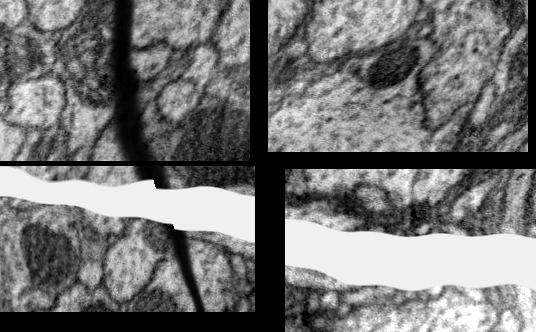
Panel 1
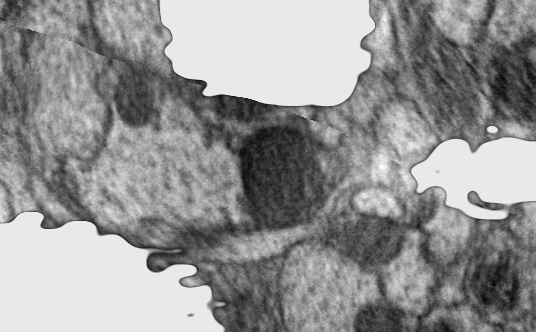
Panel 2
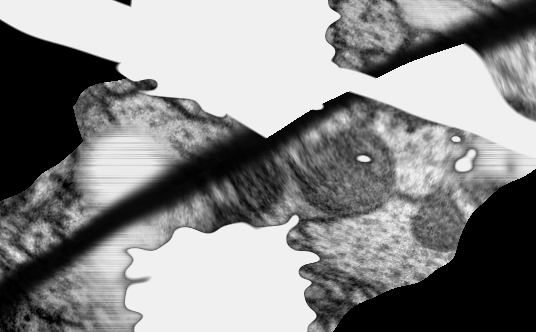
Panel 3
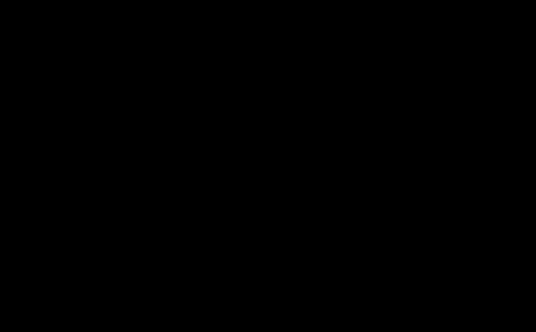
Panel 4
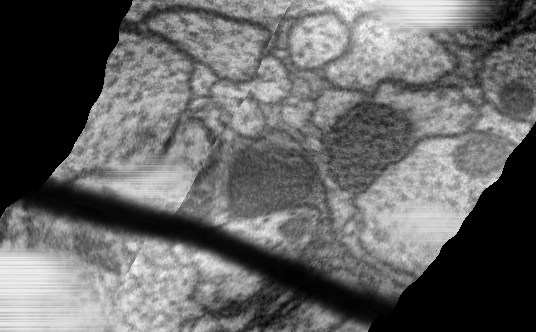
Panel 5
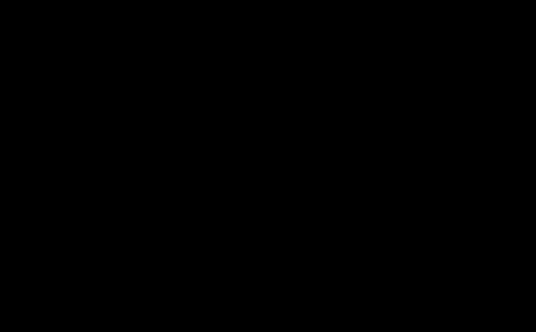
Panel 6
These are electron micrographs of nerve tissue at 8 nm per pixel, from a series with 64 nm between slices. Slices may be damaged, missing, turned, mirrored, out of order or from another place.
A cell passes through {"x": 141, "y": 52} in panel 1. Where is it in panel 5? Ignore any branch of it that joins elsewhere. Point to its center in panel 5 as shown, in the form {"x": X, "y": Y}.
{"x": 202, "y": 80}

